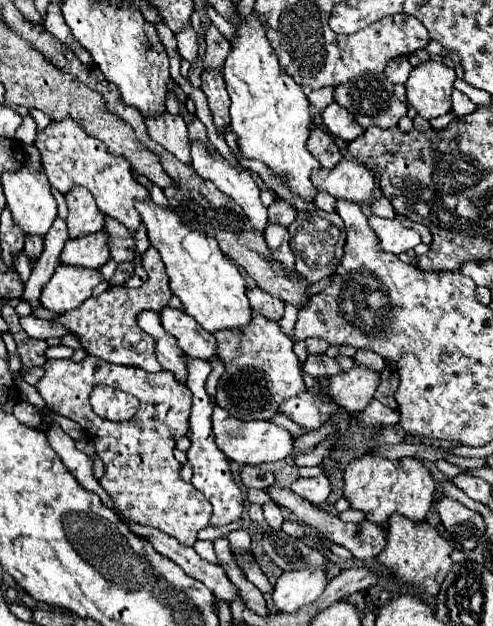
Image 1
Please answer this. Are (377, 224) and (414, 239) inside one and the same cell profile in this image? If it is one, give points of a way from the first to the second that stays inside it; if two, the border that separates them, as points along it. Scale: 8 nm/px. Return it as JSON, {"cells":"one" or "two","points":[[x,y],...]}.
{"cells":"one","points":[[395,235]]}

